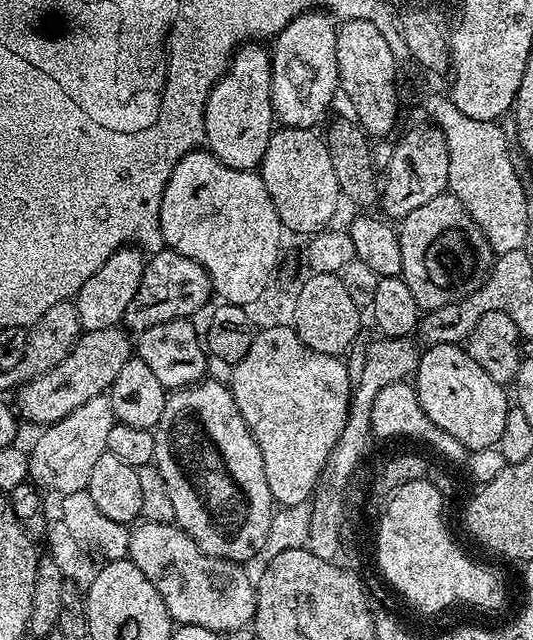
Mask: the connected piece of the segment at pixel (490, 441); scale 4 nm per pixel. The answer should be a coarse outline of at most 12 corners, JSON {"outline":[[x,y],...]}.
{"outline":[[426,346],[423,413],[468,451],[496,447],[510,396],[464,346]]}

